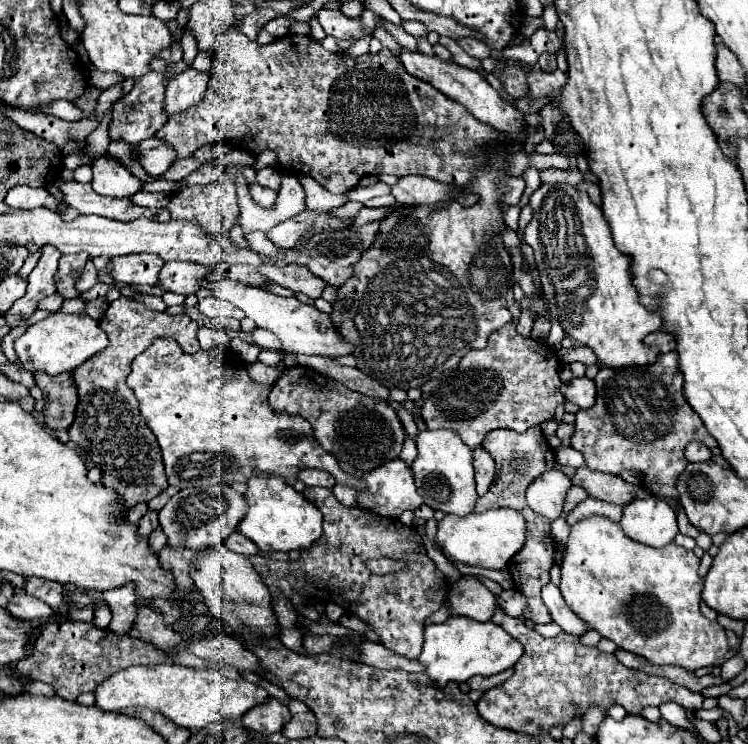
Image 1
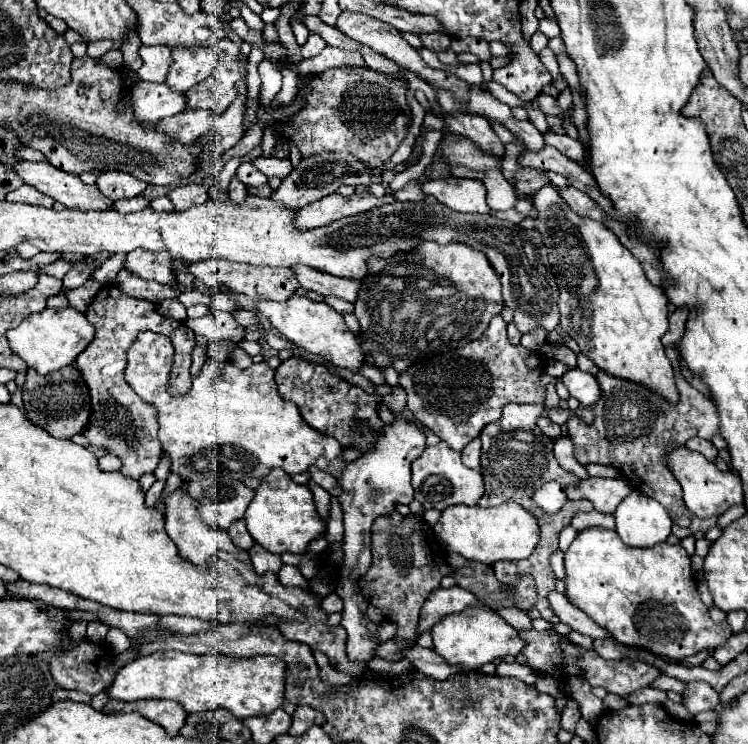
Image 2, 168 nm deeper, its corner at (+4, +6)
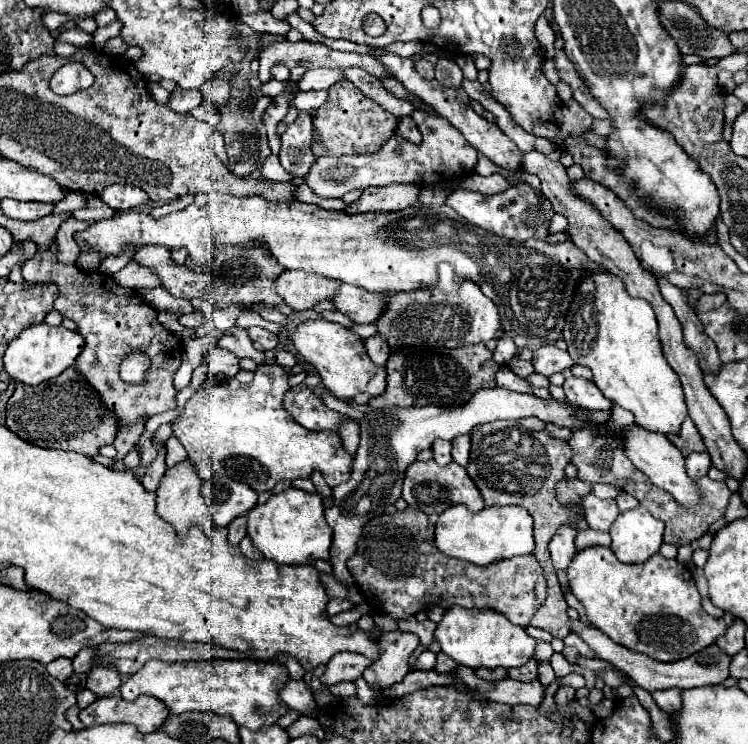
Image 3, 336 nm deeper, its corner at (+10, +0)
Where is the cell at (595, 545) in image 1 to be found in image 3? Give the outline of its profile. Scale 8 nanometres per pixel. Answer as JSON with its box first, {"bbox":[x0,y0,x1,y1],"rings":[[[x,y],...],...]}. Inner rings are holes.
{"bbox":[568,548,726,662],"rings":[[[586,548],[582,552],[576,552],[568,568],[568,580],[572,594],[584,608],[584,614],[598,630],[602,630],[616,644],[626,646],[632,652],[656,658],[660,662],[676,662],[688,658],[694,652],[700,652],[706,646],[714,644],[714,640],[726,632],[726,622],[722,618],[714,618],[708,612],[704,612],[702,596],[687,567],[684,568],[680,562],[668,560],[660,554],[654,554],[644,564],[622,564],[610,548]]]}

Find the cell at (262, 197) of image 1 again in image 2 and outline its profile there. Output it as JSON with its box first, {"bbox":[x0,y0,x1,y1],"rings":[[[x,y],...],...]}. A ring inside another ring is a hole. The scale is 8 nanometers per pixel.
{"bbox":[236,162,268,186],"rings":[[[242,162],[240,168],[236,170],[236,176],[246,186],[266,186],[268,184],[268,178],[260,170],[256,170],[250,162]]]}

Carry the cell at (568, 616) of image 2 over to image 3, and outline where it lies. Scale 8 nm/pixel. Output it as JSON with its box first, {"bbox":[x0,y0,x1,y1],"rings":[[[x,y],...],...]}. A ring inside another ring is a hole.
{"bbox":[570,620,732,692],"rings":[[[572,620],[570,624],[572,632],[576,632],[594,652],[598,658],[610,662],[612,666],[616,666],[620,672],[628,674],[640,688],[654,692],[654,690],[668,690],[668,688],[696,688],[696,686],[706,686],[706,684],[722,684],[730,674],[730,662],[732,656],[728,656],[726,652],[720,652],[720,648],[716,648],[716,644],[684,658],[684,660],[676,660],[676,662],[658,662],[652,660],[650,656],[644,654],[636,654],[620,644],[614,644],[606,634],[602,634],[598,628],[588,628],[584,626],[580,620]]]}

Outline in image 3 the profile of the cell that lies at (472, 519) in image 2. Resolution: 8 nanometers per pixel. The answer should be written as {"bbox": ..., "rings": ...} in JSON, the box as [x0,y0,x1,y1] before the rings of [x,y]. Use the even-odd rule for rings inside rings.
{"bbox":[436,504,534,566],"rings":[[[462,504],[446,508],[436,524],[436,546],[452,558],[460,558],[478,566],[488,566],[498,558],[514,558],[534,552],[532,516],[520,506],[492,506],[480,512],[470,512]]]}

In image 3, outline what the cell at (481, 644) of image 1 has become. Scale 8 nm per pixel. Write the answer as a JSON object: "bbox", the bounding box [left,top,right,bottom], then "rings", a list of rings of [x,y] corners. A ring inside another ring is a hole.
{"bbox":[434,606,536,668],"rings":[[[452,606],[450,610],[446,610],[434,636],[440,642],[444,654],[468,668],[516,668],[520,664],[526,664],[534,656],[536,648],[536,640],[530,638],[522,626],[514,626],[504,614],[490,608],[468,610],[462,606]]]}

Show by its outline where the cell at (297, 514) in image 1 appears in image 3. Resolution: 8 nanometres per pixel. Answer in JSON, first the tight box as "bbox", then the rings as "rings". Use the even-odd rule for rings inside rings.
{"bbox":[248,488,332,564],"rings":[[[288,488],[276,496],[272,496],[266,504],[258,504],[248,512],[248,536],[254,546],[264,554],[264,558],[280,562],[280,564],[314,564],[316,560],[330,562],[330,546],[332,546],[332,528],[328,528],[324,520],[324,504],[320,494],[310,494],[304,490]]]}

